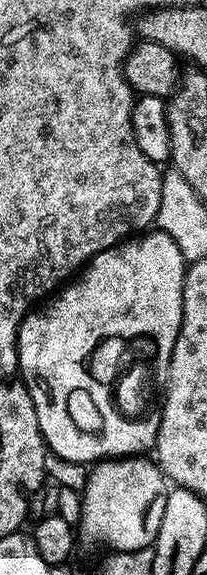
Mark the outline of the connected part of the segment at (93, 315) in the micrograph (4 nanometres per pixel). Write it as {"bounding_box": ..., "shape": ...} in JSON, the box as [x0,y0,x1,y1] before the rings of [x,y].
{"bounding_box":[17,230,187,466],"shape":[[[149,230],[122,240],[120,244],[111,246],[93,257],[80,269],[76,278],[70,279],[44,305],[46,308],[41,313],[33,310],[25,317],[25,321],[17,330],[17,366],[20,379],[31,394],[41,437],[45,439],[45,447],[50,453],[67,462],[92,466],[102,460],[137,458],[154,451],[157,435],[154,434],[153,428],[126,426],[117,417],[117,412],[112,412],[109,408],[105,391],[97,388],[97,384],[91,383],[89,376],[85,376],[88,368],[81,368],[81,360],[91,360],[97,352],[99,342],[109,340],[111,334],[148,338],[157,347],[157,356],[169,360],[183,318],[183,282],[186,267],[187,261],[181,257],[179,246],[175,246],[175,238],[160,230]]]}

